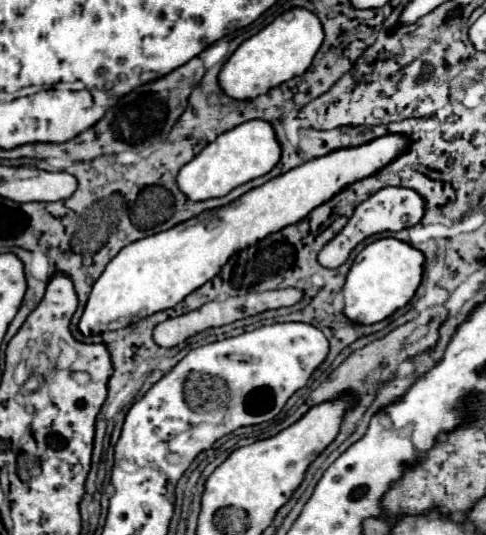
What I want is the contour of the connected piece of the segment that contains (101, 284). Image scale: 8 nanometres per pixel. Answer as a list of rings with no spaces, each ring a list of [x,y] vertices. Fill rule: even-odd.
[[[387,134],[357,148],[335,150],[249,190],[227,206],[207,210],[165,232],[125,246],[93,284],[85,312],[79,320],[79,330],[85,336],[121,330],[141,318],[177,306],[185,296],[217,276],[221,266],[235,252],[263,240],[267,234],[303,220],[313,208],[331,200],[349,184],[385,168],[405,150],[405,146],[405,136]]]

